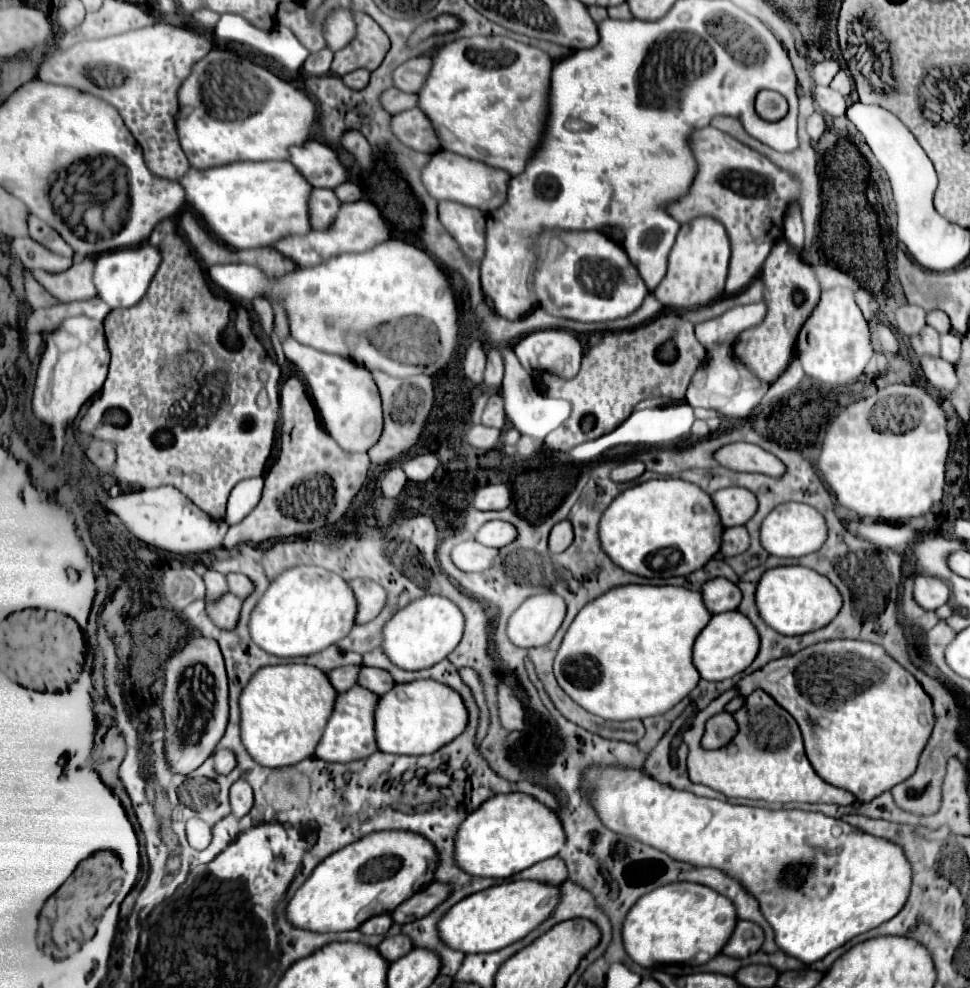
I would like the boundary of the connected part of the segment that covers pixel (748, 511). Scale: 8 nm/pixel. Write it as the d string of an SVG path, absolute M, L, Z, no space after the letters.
M723 488L711 494L725 528L743 526L757 512L757 498L747 488Z

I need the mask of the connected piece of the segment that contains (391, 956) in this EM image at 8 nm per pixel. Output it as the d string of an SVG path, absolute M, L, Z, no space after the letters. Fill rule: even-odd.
M399 934L399 936L387 936L387 938L377 946L377 950L381 952L381 956L383 956L385 960L389 960L389 962L399 960L399 958L405 956L411 948L413 948L413 942L409 940L409 936L403 936L403 934Z

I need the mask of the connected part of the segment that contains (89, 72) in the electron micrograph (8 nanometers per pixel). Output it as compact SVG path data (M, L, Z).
M157 22L125 34L79 42L73 48L57 50L41 64L39 78L53 84L73 86L113 104L143 148L143 158L151 174L157 178L179 180L191 166L181 150L175 128L175 116L179 112L177 90L189 76L193 64L207 56L211 48L211 40L203 34L185 26Z

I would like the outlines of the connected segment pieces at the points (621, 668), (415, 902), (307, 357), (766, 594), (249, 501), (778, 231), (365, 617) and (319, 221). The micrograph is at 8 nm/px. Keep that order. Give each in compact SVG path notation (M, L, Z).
M681 586L611 588L573 620L555 658L555 678L571 700L605 720L665 714L701 678L693 664L693 644L711 616L701 592Z
M431 882L427 888L423 888L421 892L417 892L415 896L411 896L407 900L407 904L401 904L393 910L393 920L397 924L407 924L413 920L419 920L423 916L427 916L429 912L433 912L443 900L449 898L451 894L451 886L445 882Z
M291 336L283 340L283 354L303 372L325 430L337 440L337 444L345 452L367 452L369 448L373 448L383 432L383 410L379 390L373 382L371 372L349 358L319 352L309 346L303 348L303 358L293 358Z
M779 566L767 570L755 592L761 618L779 634L797 636L825 628L841 610L843 598L839 590L819 572L805 566Z
M249 478L237 484L227 502L225 522L233 524L245 518L255 508L255 504L261 500L261 492L263 492L263 478Z
M713 126L697 130L691 148L699 162L699 172L689 194L671 204L669 212L681 224L699 216L709 216L723 224L731 242L731 264L725 286L725 294L731 296L757 278L773 244L783 238L787 212L793 206L801 208L801 182L761 152Z
M367 578L351 580L349 586L353 588L353 592L357 596L357 604L359 604L359 612L357 612L355 622L367 624L373 618L377 618L387 602L387 592L383 590L383 586L379 586L373 580L367 580Z
M315 188L311 194L311 224L315 230L327 230L341 208L341 200L335 196L333 190Z

